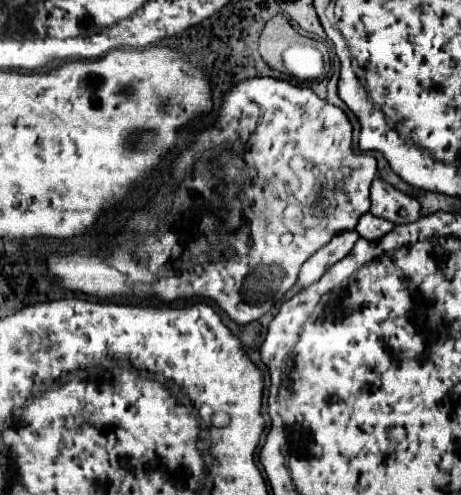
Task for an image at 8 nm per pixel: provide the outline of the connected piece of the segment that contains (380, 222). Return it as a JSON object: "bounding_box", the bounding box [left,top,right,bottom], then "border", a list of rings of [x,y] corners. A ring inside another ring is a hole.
{"bounding_box":[356,212,394,242],"border":[[[366,212],[366,214],[360,218],[360,222],[358,222],[358,226],[356,226],[356,232],[358,232],[362,238],[374,242],[374,240],[380,240],[384,234],[388,234],[392,228],[394,228],[392,222],[386,222],[384,218],[378,218],[378,216]]]}

